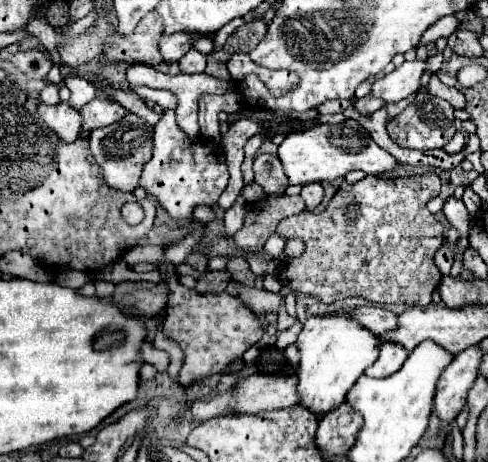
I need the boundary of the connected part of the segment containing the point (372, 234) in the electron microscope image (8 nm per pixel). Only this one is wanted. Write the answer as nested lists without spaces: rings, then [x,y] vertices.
[[[432,173],[382,179],[368,175],[362,181],[350,185],[342,183],[332,201],[326,205],[324,213],[300,213],[282,219],[276,233],[286,241],[300,237],[304,241],[304,253],[300,257],[286,259],[278,271],[278,281],[282,287],[320,299],[322,303],[342,301],[346,297],[364,297],[374,303],[404,303],[408,307],[420,305],[428,307],[432,293],[442,281],[442,273],[434,263],[434,255],[444,241],[444,227],[426,209],[426,201],[438,197],[440,177]]]

